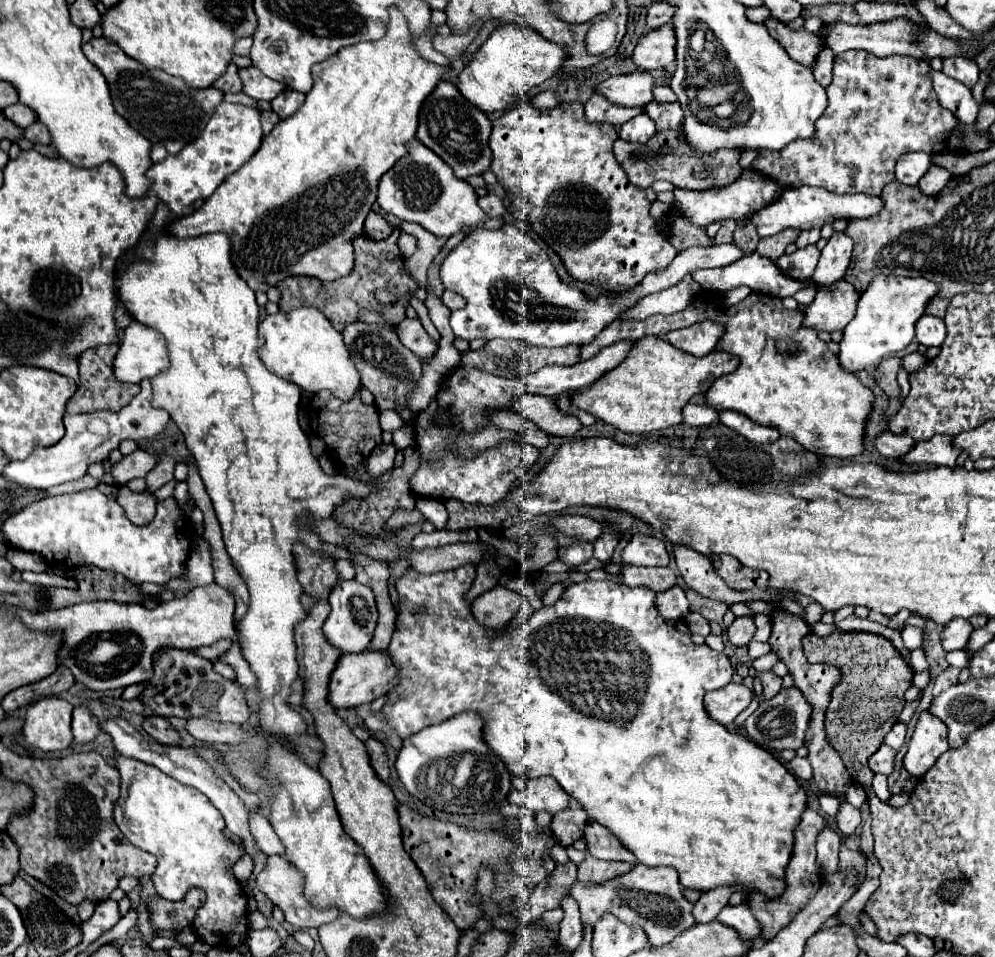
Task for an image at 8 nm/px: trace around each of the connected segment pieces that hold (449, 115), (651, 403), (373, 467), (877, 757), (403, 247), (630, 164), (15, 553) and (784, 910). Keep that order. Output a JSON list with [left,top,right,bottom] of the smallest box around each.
[[416,80,492,180],[572,336,738,434],[364,444,396,476],[870,744,896,776],[398,232,416,258],[614,130,744,190],[6,548,46,572],[748,810,828,940]]

